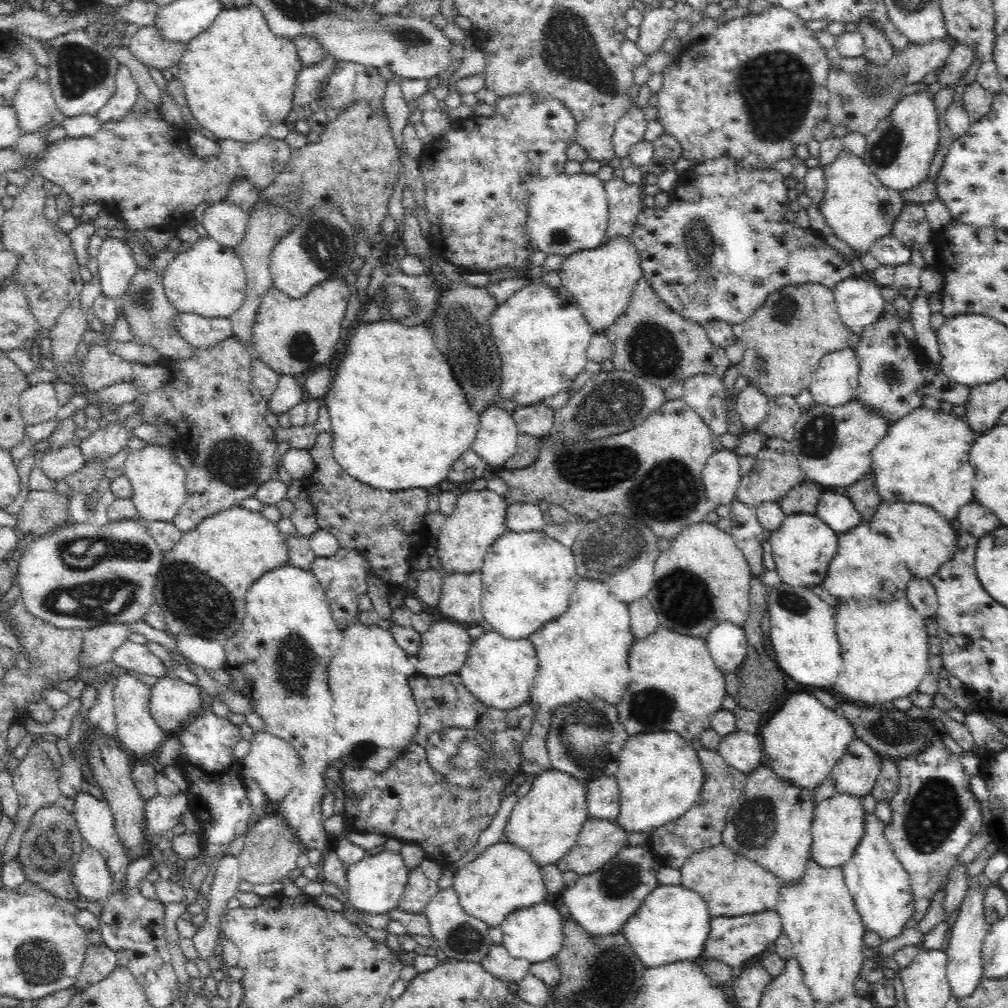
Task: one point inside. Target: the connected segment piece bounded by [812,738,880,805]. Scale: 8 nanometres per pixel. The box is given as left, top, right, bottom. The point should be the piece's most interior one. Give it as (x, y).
(855, 773)

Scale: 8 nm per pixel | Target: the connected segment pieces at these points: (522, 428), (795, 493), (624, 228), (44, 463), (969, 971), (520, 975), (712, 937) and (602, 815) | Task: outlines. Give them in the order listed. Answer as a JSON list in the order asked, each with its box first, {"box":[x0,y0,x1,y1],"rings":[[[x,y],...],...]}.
[{"box":[511,406,554,438],"rings":[[[548,406],[516,407],[511,413],[520,436],[528,435],[541,438],[548,435],[554,424],[554,410]]]},{"box":[779,482,820,517],"rings":[[[805,482],[792,488],[790,493],[779,501],[779,506],[786,517],[790,517],[795,513],[814,515],[817,512],[820,497],[818,486],[815,486],[813,482]]]},{"box":[604,178,645,242],"rings":[[[613,178],[604,185],[609,208],[605,240],[608,242],[615,237],[624,236],[630,241],[636,217],[645,208],[642,201],[642,186],[629,184],[623,178]]]},{"box":[37,444,85,483],"rings":[[[69,444],[57,449],[46,449],[40,456],[37,468],[53,483],[65,480],[85,466],[79,447]]]},{"box":[946,888,990,1002],"rings":[[[968,888],[964,902],[960,908],[961,913],[956,921],[952,922],[951,928],[952,938],[946,950],[947,966],[946,979],[950,984],[951,995],[959,1002],[962,998],[970,996],[975,992],[980,981],[983,980],[983,961],[982,946],[989,932],[990,925],[985,921],[981,902],[983,892],[980,889]]]},{"box":[481,944,531,984],"rings":[[[500,944],[490,948],[481,966],[500,981],[519,984],[529,974],[531,964],[529,960],[510,957]]]},{"box":[694,909,781,968],"rings":[[[775,909],[751,913],[744,916],[718,916],[709,918],[709,935],[706,938],[705,950],[694,959],[696,965],[706,965],[709,961],[726,964],[730,968],[742,968],[750,958],[761,954],[768,946],[774,944],[781,935],[781,917]]]},{"box":[584,775,619,822],"rings":[[[600,775],[584,783],[589,817],[616,822],[619,813],[619,786],[614,775]]]}]

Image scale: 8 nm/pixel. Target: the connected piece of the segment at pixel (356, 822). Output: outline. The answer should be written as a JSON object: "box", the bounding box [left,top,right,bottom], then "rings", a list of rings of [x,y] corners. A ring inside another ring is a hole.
{"box":[340,674,535,866],"rings":[[[413,674],[408,677],[408,683],[411,692],[413,693],[413,699],[417,705],[419,714],[419,725],[417,726],[417,732],[414,734],[412,741],[404,749],[402,756],[398,756],[398,760],[394,760],[391,763],[389,769],[383,772],[372,772],[368,768],[352,769],[343,767],[340,772],[342,776],[343,789],[345,794],[344,811],[342,813],[343,820],[345,821],[345,831],[359,832],[368,834],[382,834],[388,838],[400,839],[404,843],[418,845],[421,848],[425,859],[435,862],[442,866],[450,865],[456,860],[464,857],[478,842],[478,836],[492,824],[492,821],[496,817],[496,812],[500,808],[503,796],[502,792],[505,790],[509,781],[514,776],[520,773],[520,762],[522,762],[522,744],[531,736],[532,720],[535,716],[535,708],[526,702],[521,707],[513,708],[509,711],[501,711],[485,704],[482,704],[470,691],[462,684],[461,677],[457,674],[446,675],[441,677],[422,677],[418,674]],[[351,796],[357,796],[359,798],[355,805]]]}

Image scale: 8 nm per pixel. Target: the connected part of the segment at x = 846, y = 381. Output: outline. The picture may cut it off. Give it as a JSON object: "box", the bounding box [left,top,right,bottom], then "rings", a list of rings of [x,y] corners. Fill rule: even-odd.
{"box":[807,348,859,408],"rings":[[[850,348],[826,353],[807,388],[816,405],[838,408],[855,398],[859,364]]]}

